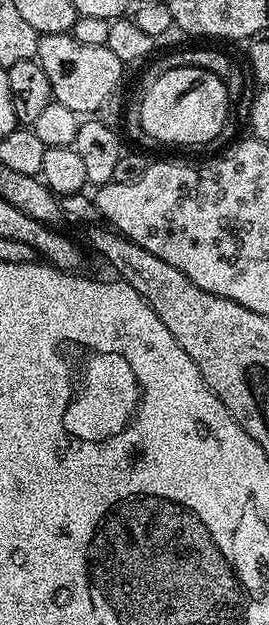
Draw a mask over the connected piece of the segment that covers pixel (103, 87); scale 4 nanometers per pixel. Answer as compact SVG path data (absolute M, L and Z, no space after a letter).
M66 32L49 33L40 35L37 59L41 70L45 70L45 75L49 78L53 99L61 102L61 106L69 106L69 110L74 112L98 113L100 106L109 98L109 94L120 91L119 83L123 80L125 65L106 44L89 46L77 42L77 38Z

